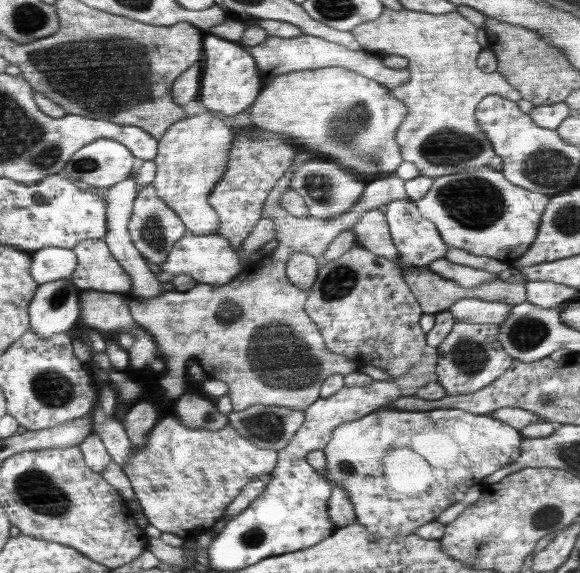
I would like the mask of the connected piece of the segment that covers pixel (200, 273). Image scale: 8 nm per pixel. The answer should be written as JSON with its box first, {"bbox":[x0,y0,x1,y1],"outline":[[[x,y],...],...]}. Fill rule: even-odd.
{"bbox":[154,230,245,286],"outline":[[[186,230],[186,234],[172,246],[166,262],[154,270],[154,275],[162,283],[172,282],[173,278],[179,274],[188,274],[198,283],[224,286],[224,284],[230,284],[232,280],[236,280],[238,275],[244,272],[245,266],[242,265],[242,261],[238,259],[236,252],[230,248],[230,244],[222,236],[218,236],[218,234],[196,235]]]}

